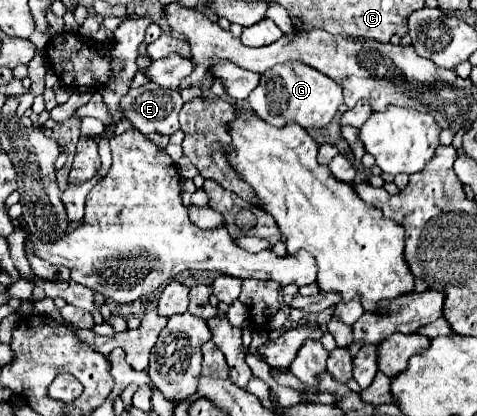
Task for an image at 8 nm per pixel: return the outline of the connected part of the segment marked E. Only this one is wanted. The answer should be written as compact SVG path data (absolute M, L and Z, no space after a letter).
M152 81L138 89L130 89L120 101L124 119L128 119L132 127L144 135L176 133L180 129L178 111L182 105L184 101L178 91L164 89Z

